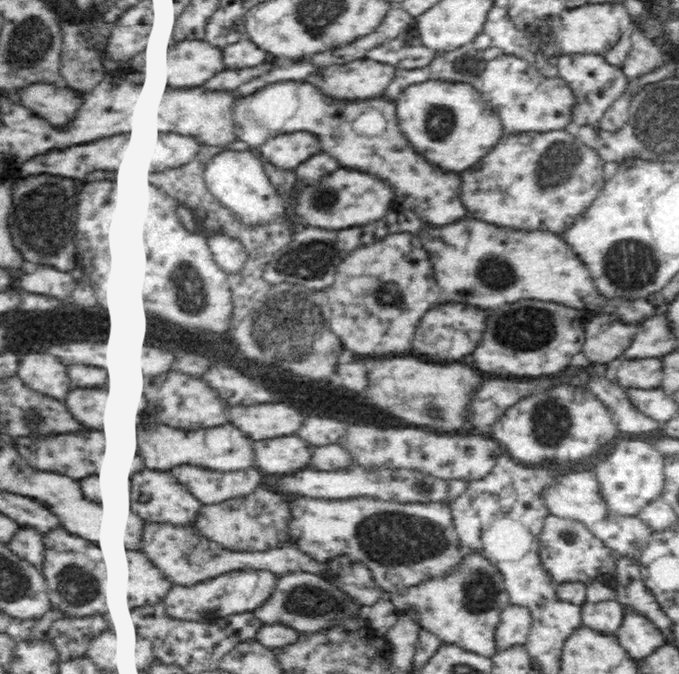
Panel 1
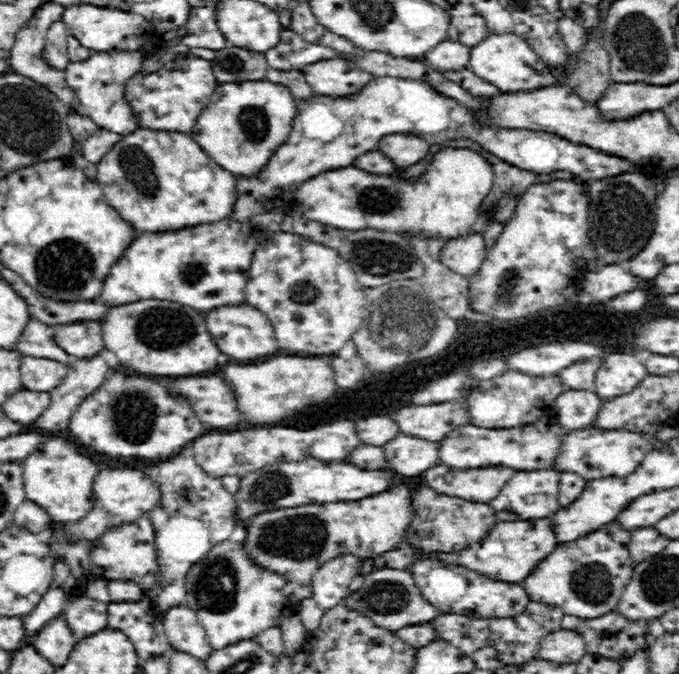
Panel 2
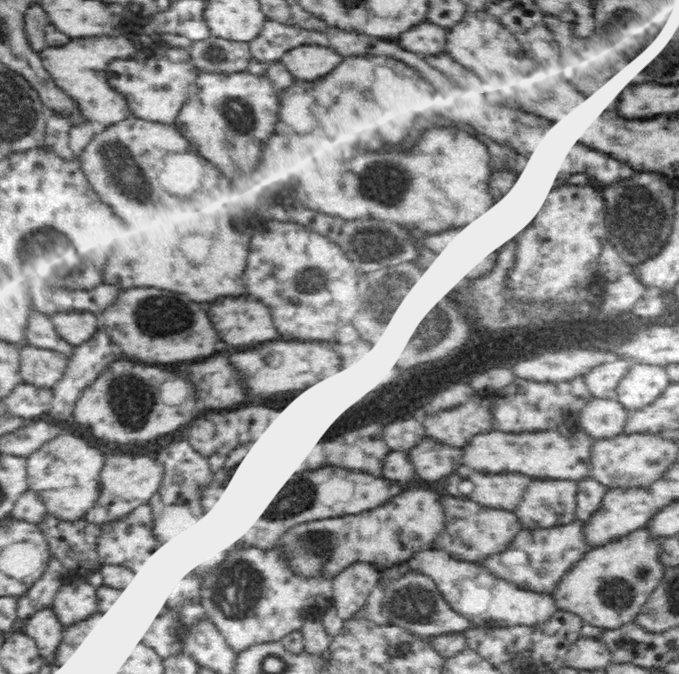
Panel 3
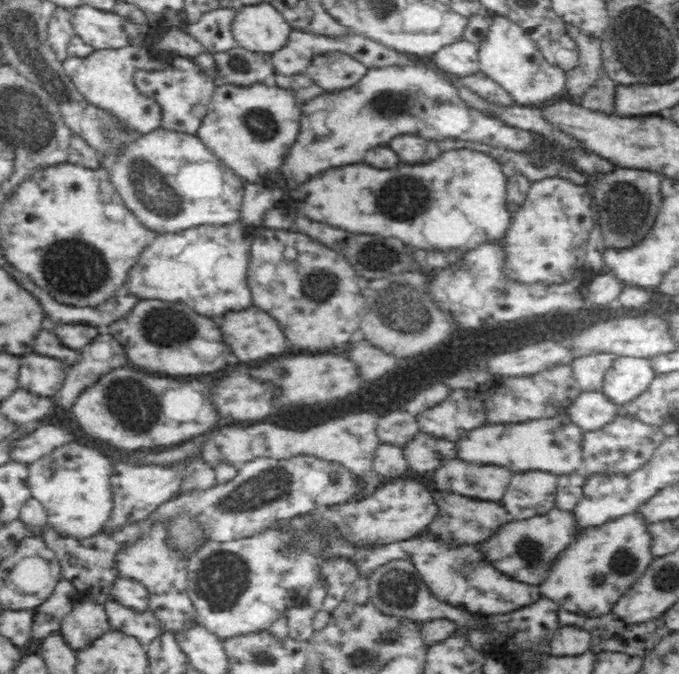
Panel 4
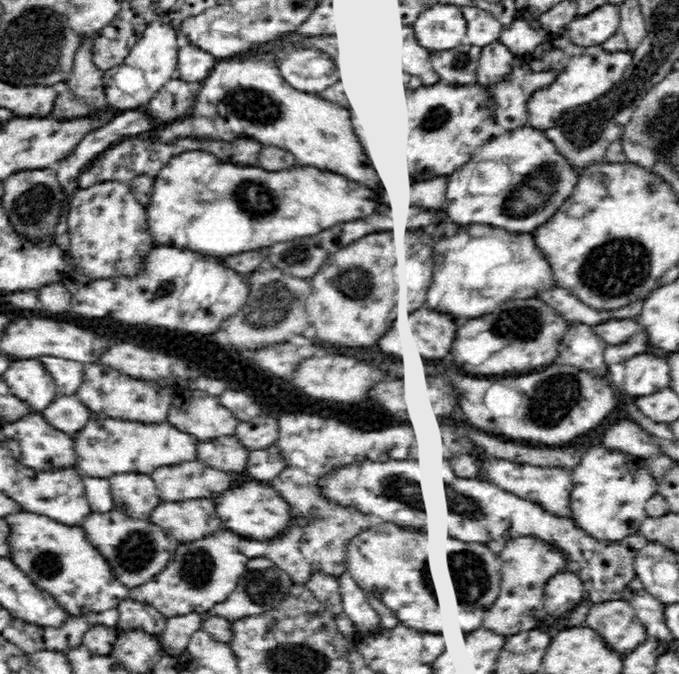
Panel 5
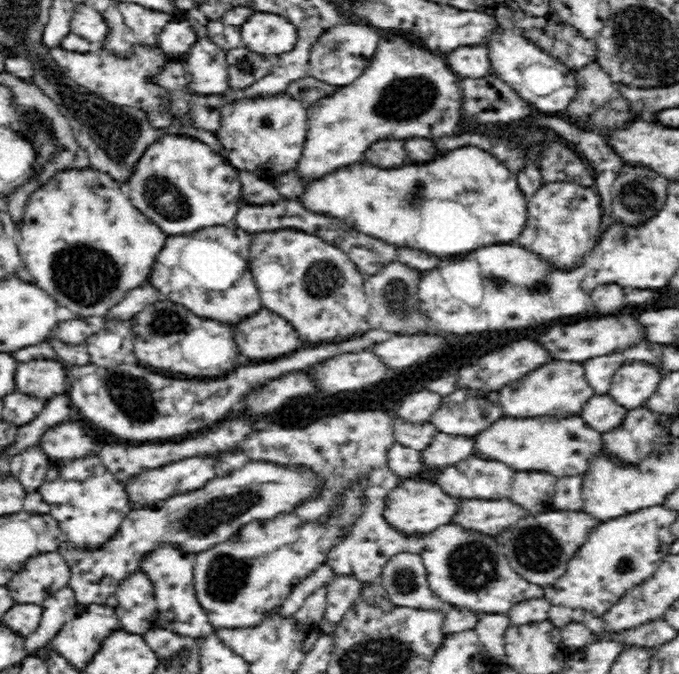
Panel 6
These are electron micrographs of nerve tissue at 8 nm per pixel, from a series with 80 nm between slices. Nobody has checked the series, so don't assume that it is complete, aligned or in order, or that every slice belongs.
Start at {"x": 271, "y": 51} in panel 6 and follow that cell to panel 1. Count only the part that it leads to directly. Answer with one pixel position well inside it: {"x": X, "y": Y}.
{"x": 457, "y": 19}

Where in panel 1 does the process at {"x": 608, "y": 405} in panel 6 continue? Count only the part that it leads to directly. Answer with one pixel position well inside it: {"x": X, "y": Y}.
{"x": 92, "y": 410}

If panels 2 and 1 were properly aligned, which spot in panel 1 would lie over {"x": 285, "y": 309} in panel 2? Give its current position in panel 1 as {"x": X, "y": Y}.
{"x": 400, "y": 309}

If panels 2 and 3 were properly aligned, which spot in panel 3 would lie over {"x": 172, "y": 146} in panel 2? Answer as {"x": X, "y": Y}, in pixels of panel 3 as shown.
{"x": 152, "y": 136}

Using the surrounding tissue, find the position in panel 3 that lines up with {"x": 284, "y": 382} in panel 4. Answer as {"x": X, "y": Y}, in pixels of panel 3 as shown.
{"x": 275, "y": 366}

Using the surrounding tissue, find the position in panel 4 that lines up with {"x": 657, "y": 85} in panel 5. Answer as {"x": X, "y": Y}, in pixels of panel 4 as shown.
{"x": 35, "y": 87}

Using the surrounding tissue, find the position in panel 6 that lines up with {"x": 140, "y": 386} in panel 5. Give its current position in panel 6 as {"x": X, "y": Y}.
{"x": 522, "y": 384}

